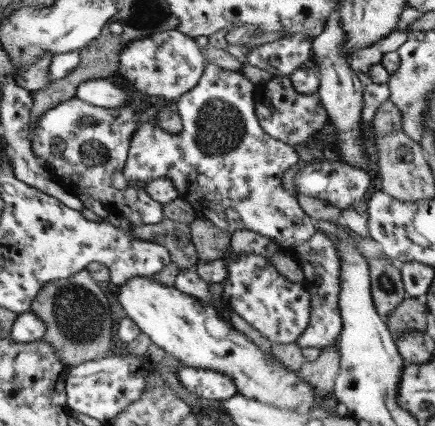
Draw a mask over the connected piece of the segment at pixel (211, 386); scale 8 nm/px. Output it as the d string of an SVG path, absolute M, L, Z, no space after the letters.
M182 367L177 370L176 376L180 385L194 392L198 398L226 400L236 394L227 375L208 368Z

